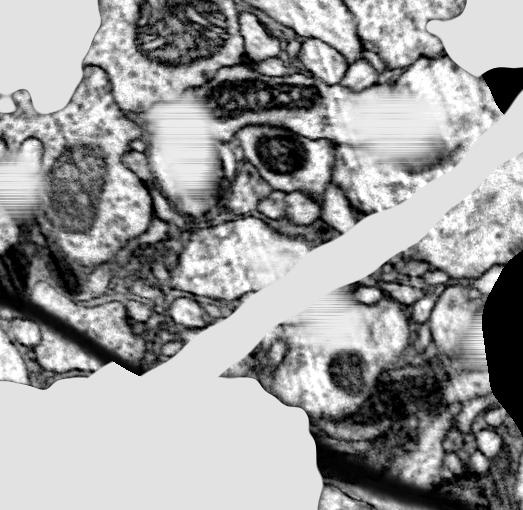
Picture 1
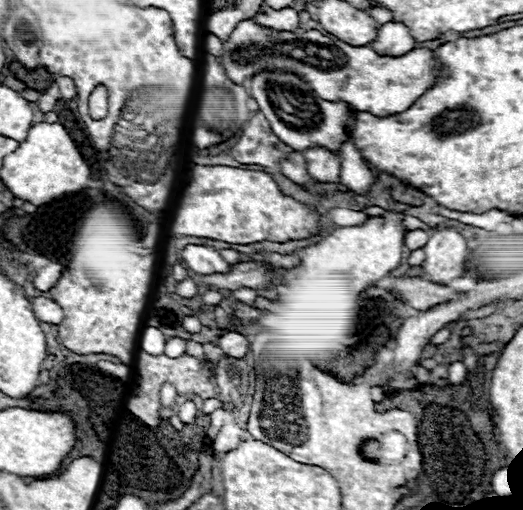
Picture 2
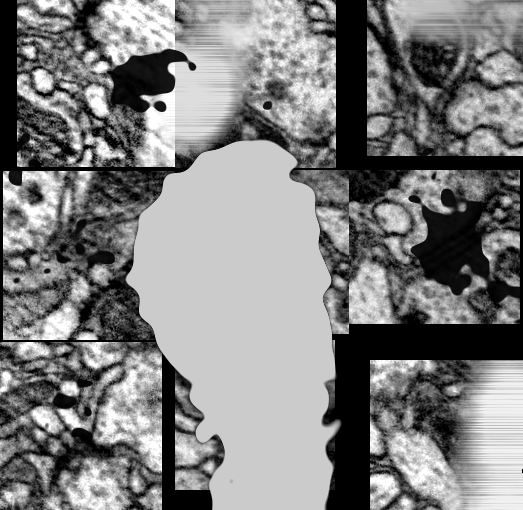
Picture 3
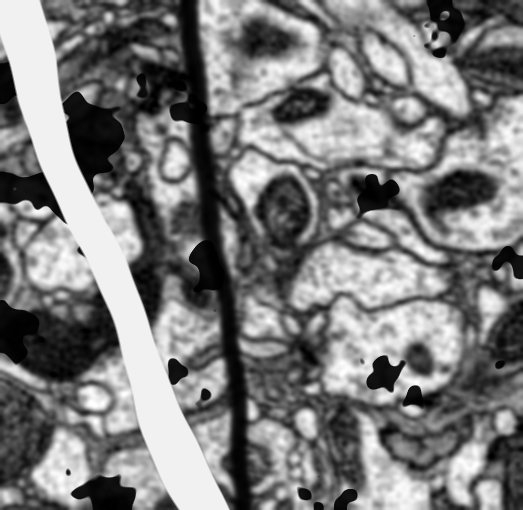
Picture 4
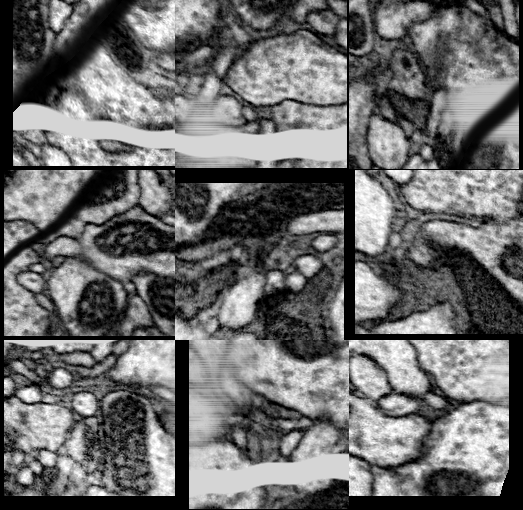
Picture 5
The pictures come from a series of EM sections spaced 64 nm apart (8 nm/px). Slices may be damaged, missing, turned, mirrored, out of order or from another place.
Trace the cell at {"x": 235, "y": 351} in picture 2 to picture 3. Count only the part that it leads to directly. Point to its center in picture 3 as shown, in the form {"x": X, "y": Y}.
{"x": 97, "y": 99}

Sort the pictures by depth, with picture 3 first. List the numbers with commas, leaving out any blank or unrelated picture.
3, 4, 5, 1, 2

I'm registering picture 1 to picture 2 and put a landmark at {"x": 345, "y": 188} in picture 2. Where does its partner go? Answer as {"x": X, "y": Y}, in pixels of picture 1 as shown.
{"x": 329, "y": 222}

